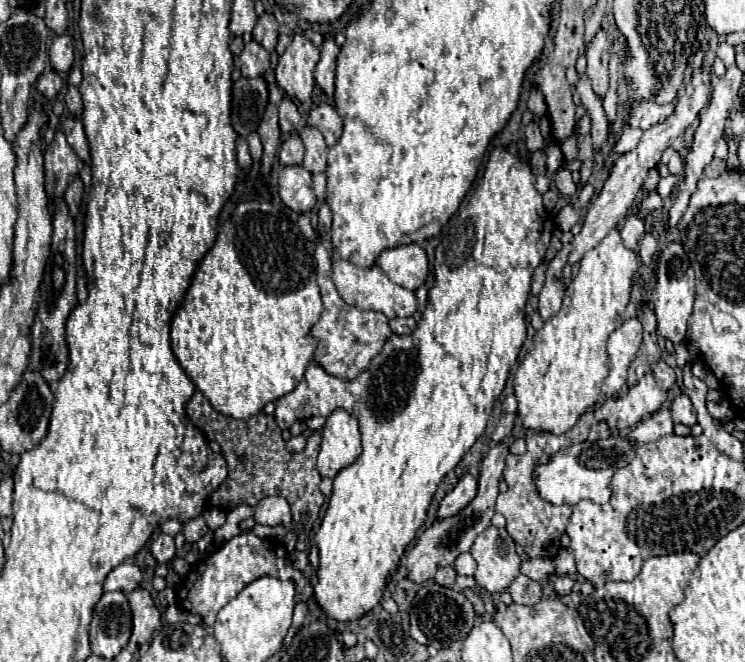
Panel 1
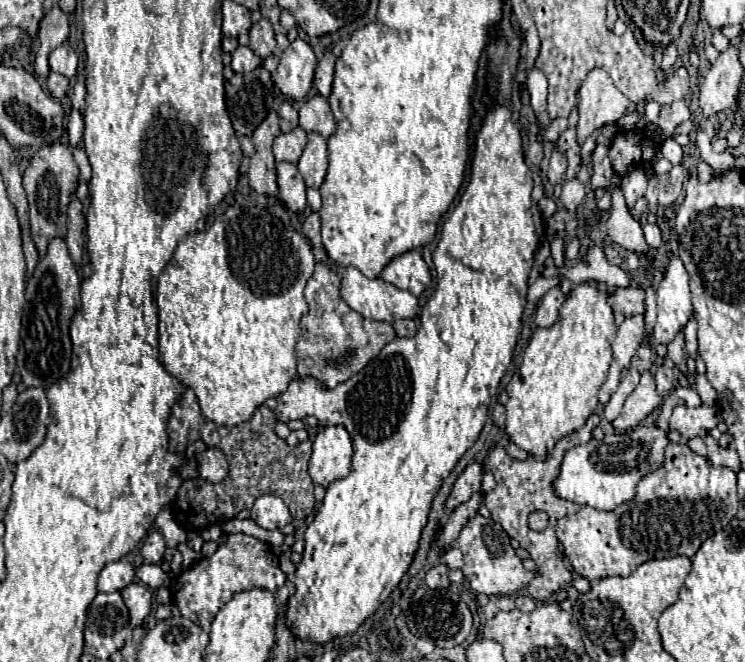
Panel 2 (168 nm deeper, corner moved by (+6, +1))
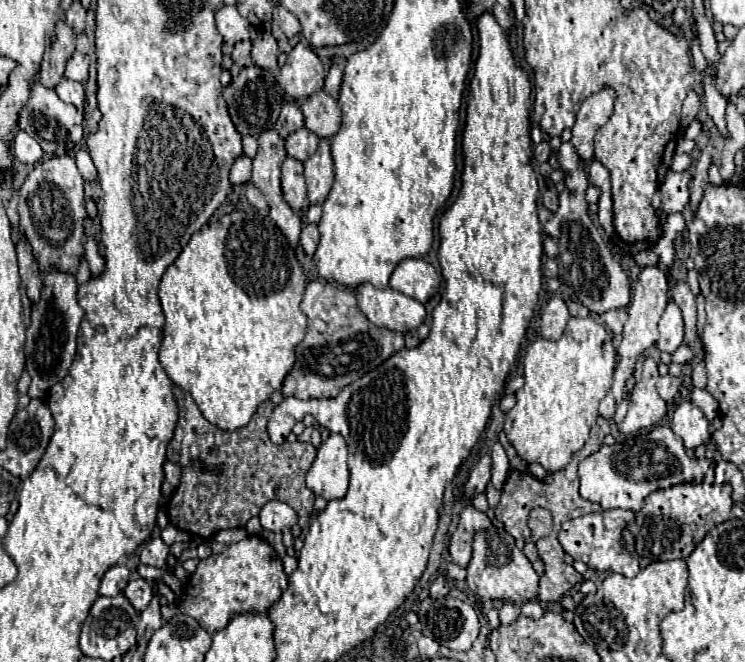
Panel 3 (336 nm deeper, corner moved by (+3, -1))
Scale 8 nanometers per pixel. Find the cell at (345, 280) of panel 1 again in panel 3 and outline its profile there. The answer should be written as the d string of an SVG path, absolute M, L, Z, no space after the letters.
M364 283L356 289L356 299L362 313L382 329L406 333L420 327L426 317L422 303L390 287L378 289L370 283Z

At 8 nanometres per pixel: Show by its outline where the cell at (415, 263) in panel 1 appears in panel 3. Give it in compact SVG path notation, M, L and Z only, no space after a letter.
M404 259L394 269L390 287L414 297L420 303L426 303L426 299L430 299L440 289L440 277L436 269L424 259Z

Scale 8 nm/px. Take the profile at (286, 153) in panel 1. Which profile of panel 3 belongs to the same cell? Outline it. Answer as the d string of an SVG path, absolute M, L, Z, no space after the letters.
M302 127L286 139L286 153L298 161L306 161L306 157L312 157L316 153L318 141L320 137L316 133Z

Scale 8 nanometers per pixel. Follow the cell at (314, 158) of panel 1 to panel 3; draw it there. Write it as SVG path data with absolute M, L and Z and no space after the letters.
M322 139L318 151L304 161L304 175L308 185L308 203L322 205L334 183L334 163L328 139Z

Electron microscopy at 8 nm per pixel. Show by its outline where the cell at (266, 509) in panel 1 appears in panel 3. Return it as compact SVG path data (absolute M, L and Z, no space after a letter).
M268 501L260 511L262 527L274 533L282 533L284 529L290 529L292 525L296 525L296 521L298 515L294 513L294 509L290 509L290 505L282 501Z

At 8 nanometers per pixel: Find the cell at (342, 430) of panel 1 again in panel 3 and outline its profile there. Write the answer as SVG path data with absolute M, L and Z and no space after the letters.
M330 435L318 449L306 485L326 501L342 499L348 491L348 447L342 435Z

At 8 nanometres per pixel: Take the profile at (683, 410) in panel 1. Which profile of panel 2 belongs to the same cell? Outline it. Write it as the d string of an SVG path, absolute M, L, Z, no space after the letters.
M675 407L671 415L671 429L677 429L683 437L695 437L705 435L713 427L717 427L723 421L721 411L717 407L705 407L699 409L693 407Z

